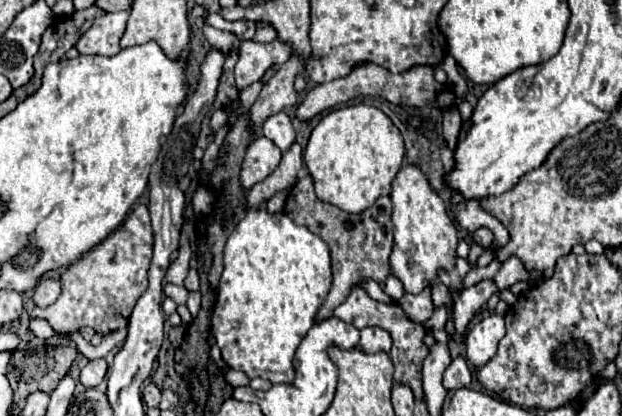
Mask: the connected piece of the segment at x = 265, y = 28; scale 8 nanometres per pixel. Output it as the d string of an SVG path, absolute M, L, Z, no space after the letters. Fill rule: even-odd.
M260 22L260 28L258 28L258 34L252 38L254 42L270 42L270 40L274 40L276 38L276 32L274 32L274 28L272 26L268 26L266 22Z

